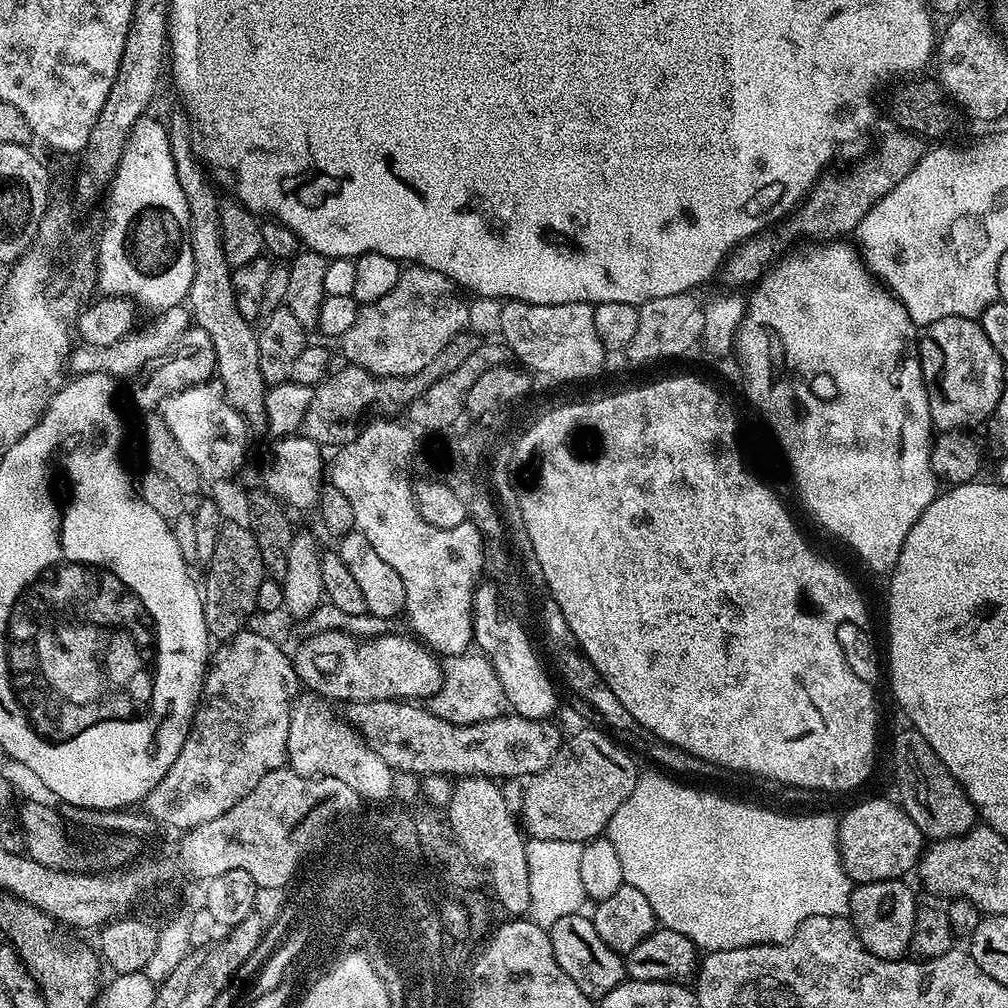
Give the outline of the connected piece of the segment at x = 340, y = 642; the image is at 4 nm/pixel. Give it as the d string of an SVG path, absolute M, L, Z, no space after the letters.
M332 631L304 636L291 653L292 667L301 685L305 684L309 693L329 702L348 700L402 700L405 702L423 701L423 696L432 698L441 688L441 661L419 639L408 636L390 636L381 634L372 639L363 639L348 632Z

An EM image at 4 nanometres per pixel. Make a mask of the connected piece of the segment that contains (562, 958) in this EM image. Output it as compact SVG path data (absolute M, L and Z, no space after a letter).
M577 914L559 918L550 929L554 958L558 958L558 966L574 978L574 982L587 996L603 998L610 990L614 990L626 979L626 960L602 938L598 938L598 930L594 930L591 919L587 915Z

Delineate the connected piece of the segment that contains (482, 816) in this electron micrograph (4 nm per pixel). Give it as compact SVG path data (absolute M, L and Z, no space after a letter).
M465 776L455 781L452 797L446 807L446 821L450 826L456 828L463 845L474 854L474 859L485 864L489 872L492 872L492 880L495 881L493 888L498 901L507 905L510 917L524 918L530 913L531 902L531 878L528 869L529 849L526 847L526 836L521 825L512 817L513 809L503 794L501 785L495 779L487 776Z

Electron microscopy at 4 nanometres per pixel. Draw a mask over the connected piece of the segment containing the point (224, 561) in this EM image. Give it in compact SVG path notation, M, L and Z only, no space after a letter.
M229 522L221 524L213 557L206 565L208 573L204 576L204 584L202 580L204 617L211 629L211 639L216 642L232 639L233 630L243 629L247 625L244 623L247 622L248 615L257 611L258 586L262 586L266 578L266 569L262 562L262 554L258 550L258 542L251 528L243 523L240 524L229 524Z

